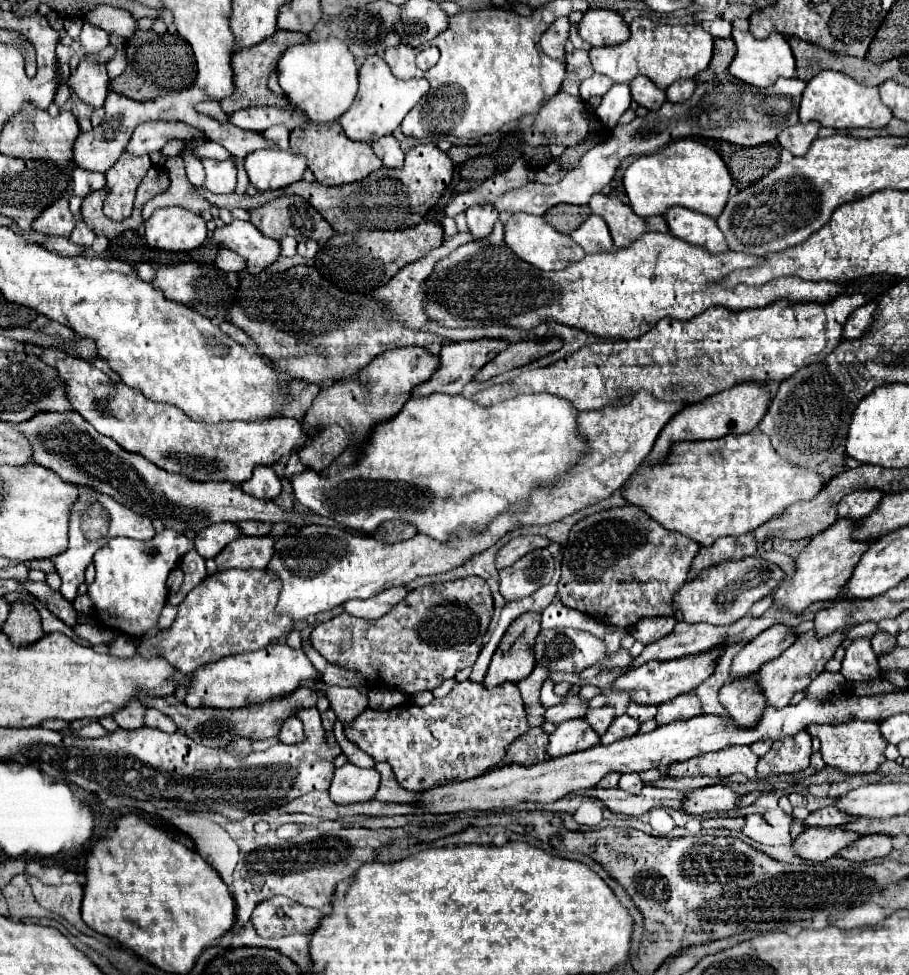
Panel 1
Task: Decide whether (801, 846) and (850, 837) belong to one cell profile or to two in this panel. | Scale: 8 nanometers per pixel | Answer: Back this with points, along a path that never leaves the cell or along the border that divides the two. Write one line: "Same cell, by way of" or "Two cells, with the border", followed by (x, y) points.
Same cell, by way of (825, 842)

